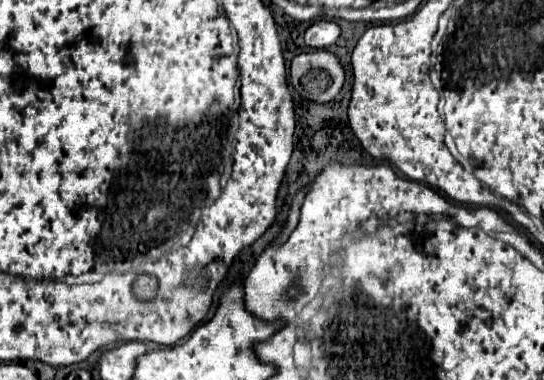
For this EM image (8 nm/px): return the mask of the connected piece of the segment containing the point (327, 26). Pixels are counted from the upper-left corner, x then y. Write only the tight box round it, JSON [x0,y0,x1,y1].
[305,18,341,50]

